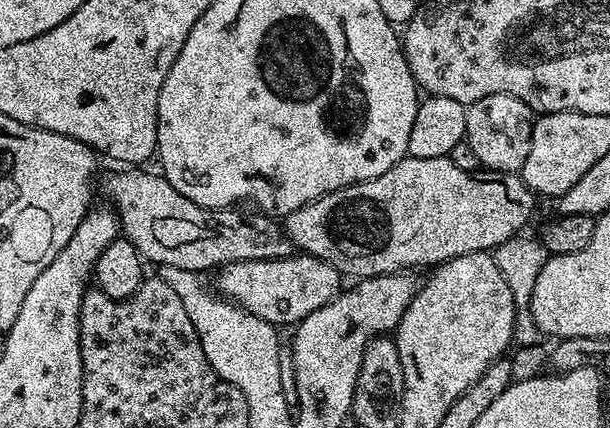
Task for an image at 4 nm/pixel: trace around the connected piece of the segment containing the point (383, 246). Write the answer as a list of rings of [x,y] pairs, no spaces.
[[[406,155],[385,174],[360,184],[350,184],[325,194],[285,217],[285,231],[300,253],[329,262],[344,277],[387,278],[392,272],[415,270],[426,264],[438,266],[447,260],[474,252],[491,252],[507,239],[518,237],[537,197],[514,172],[457,170],[446,156],[417,158]]]

